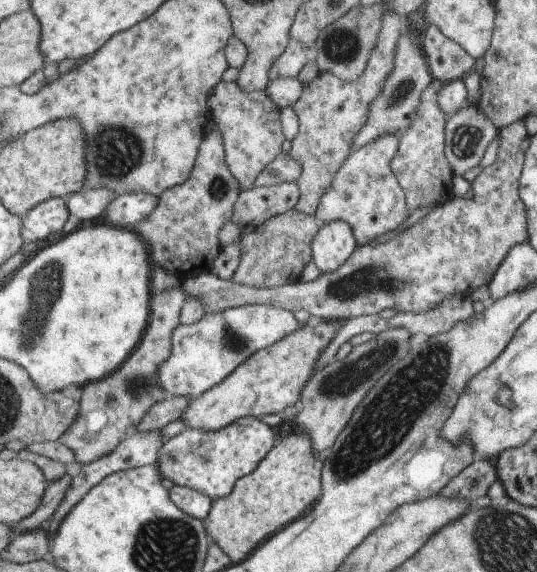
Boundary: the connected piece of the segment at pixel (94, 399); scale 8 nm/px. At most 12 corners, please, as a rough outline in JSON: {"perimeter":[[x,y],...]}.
{"perimeter":[[153,292],[151,326],[121,370],[83,388],[61,438],[77,464],[117,450],[155,404],[189,294]]}

